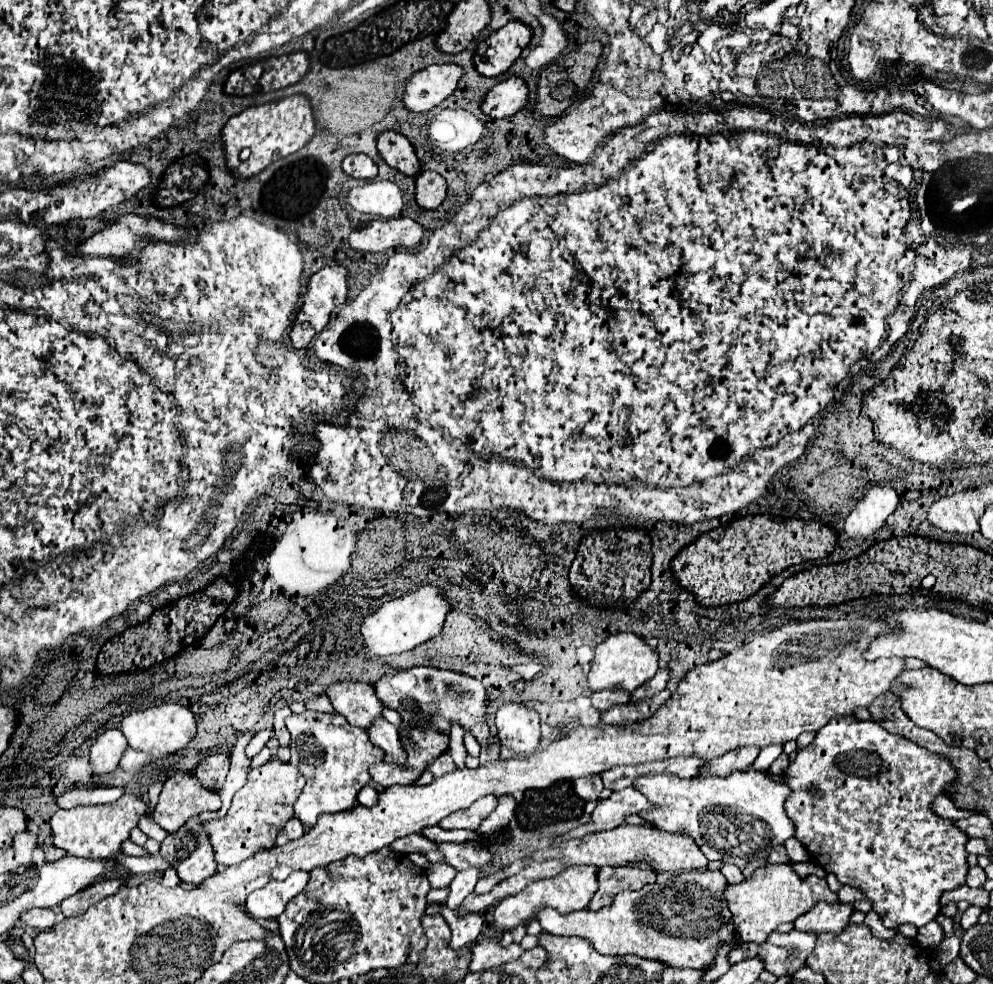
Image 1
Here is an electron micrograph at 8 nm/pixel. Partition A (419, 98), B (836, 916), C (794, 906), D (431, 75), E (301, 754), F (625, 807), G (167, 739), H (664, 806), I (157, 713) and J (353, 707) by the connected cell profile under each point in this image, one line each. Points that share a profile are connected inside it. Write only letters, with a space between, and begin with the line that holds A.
A D
B
C
E
F
G I
H
J

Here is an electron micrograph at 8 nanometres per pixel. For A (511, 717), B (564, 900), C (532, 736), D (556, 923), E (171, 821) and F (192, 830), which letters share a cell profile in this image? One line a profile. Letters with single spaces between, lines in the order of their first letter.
A C
B
D
E
F

